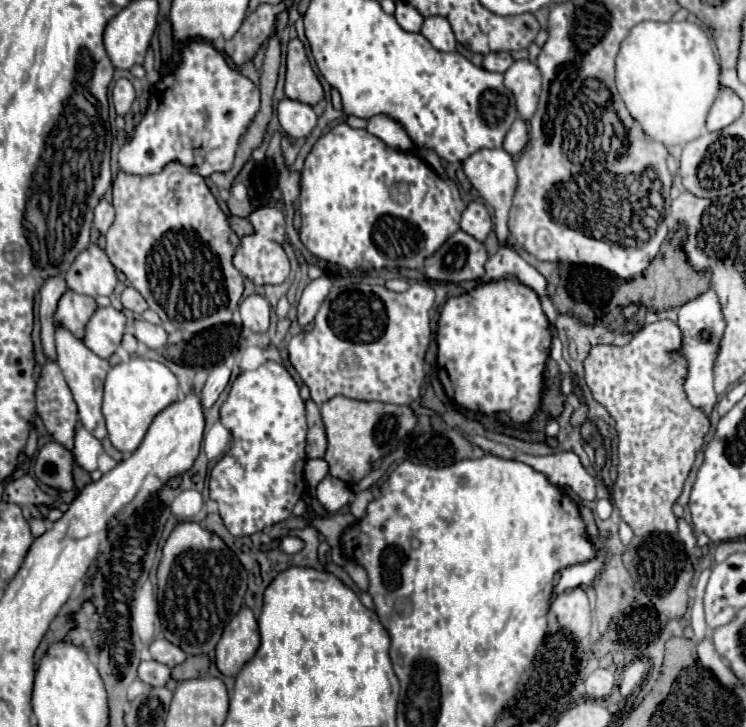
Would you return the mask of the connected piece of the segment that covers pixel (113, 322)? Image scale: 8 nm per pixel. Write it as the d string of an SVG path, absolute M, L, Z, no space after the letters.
M113 306L99 308L87 324L85 338L83 338L85 346L91 352L95 352L97 356L107 360L121 344L121 338L125 332L125 322L127 322L125 314L115 310Z

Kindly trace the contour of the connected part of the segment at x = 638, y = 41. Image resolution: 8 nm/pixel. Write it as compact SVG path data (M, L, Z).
M639 22L621 42L615 78L621 100L643 132L665 146L683 146L705 132L707 112L719 92L719 64L713 54L713 40L705 28L691 22Z

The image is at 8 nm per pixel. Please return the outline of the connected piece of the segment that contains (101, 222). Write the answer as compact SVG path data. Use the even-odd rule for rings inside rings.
M101 198L99 204L97 204L97 208L95 208L95 220L93 220L93 226L95 226L101 234L105 234L107 228L113 224L113 220L115 220L115 212L113 212L111 202L107 202L105 198Z

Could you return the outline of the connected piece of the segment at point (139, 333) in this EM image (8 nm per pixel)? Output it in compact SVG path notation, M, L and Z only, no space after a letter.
M135 320L133 328L135 328L135 338L153 350L159 350L167 344L167 332L163 330L163 326L155 326L145 320Z

